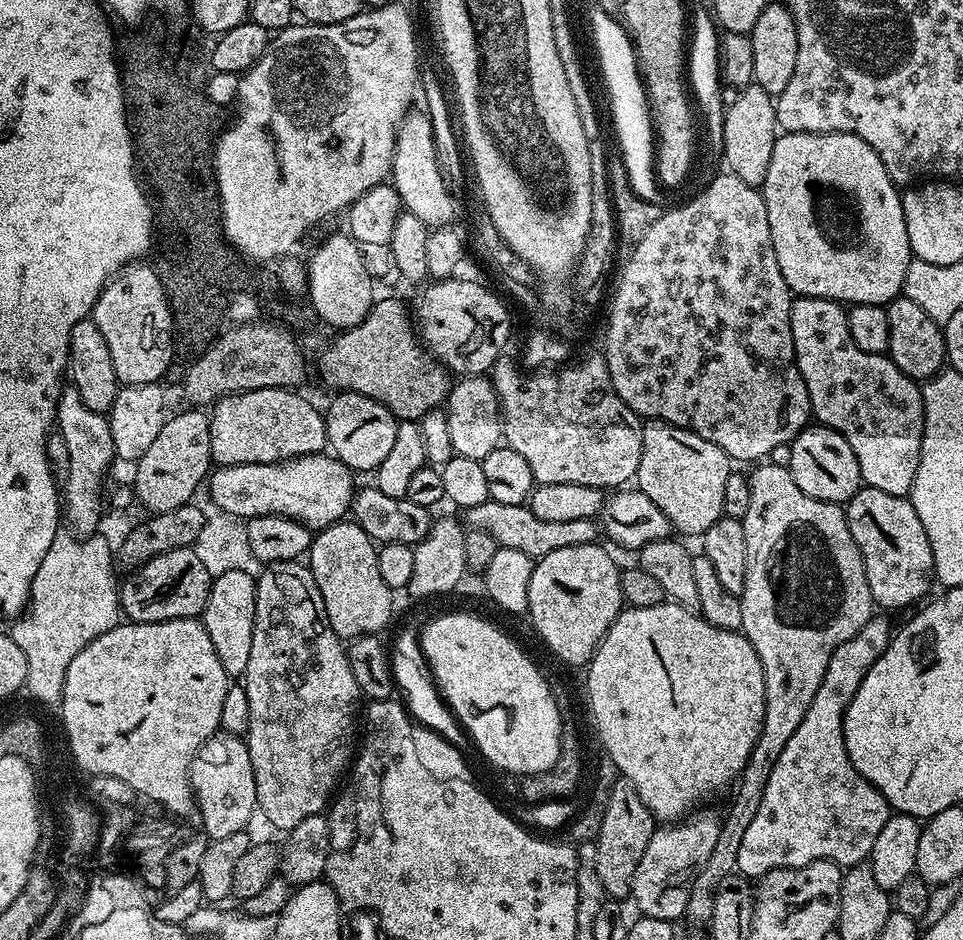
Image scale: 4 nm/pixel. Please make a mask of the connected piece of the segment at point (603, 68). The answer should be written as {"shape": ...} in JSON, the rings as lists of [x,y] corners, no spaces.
{"shape":[[[596,8],[588,14],[590,35],[598,52],[598,66],[608,94],[610,118],[618,144],[618,154],[627,172],[627,178],[636,196],[649,203],[663,203],[663,189],[655,170],[655,127],[648,106],[647,89],[640,73],[635,44],[625,25],[614,20],[604,9]]]}

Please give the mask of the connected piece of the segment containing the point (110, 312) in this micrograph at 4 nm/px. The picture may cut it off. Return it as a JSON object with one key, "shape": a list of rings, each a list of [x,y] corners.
{"shape":[[[128,266],[117,272],[100,291],[90,319],[96,323],[98,330],[102,330],[102,336],[110,346],[110,362],[114,362],[114,374],[121,385],[151,380],[167,364],[168,312],[153,271]]]}

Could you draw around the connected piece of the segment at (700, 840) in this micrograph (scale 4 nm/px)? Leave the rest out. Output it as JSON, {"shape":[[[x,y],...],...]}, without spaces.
{"shape":[[[719,815],[695,816],[683,822],[665,823],[652,833],[642,862],[638,862],[638,870],[634,870],[632,883],[631,899],[636,900],[643,915],[676,922],[687,913],[692,888],[718,843],[722,823]]]}

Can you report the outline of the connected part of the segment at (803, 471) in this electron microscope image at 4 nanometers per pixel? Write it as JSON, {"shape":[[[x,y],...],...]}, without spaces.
{"shape":[[[809,426],[792,439],[791,446],[788,473],[798,482],[798,490],[810,494],[810,498],[844,506],[862,487],[858,458],[854,458],[850,442],[832,428]]]}

